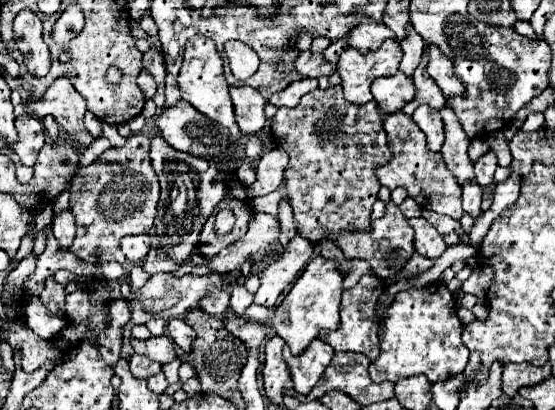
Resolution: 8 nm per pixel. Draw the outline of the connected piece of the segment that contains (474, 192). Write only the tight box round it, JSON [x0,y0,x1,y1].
[462,181,482,217]

